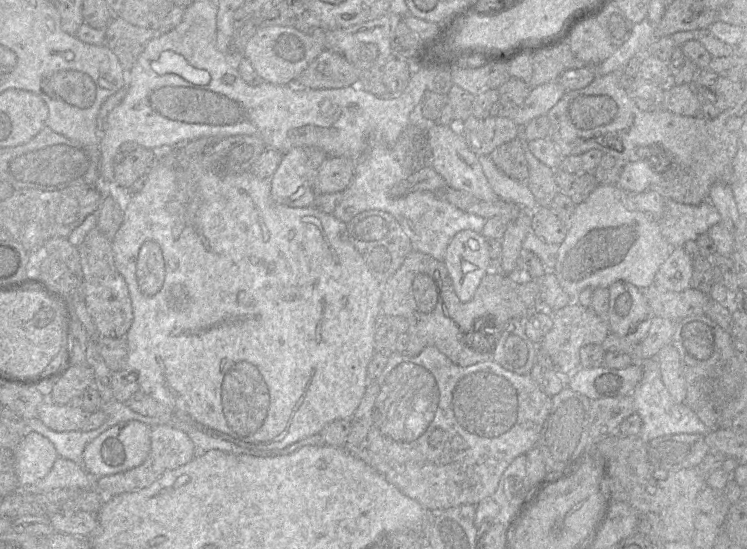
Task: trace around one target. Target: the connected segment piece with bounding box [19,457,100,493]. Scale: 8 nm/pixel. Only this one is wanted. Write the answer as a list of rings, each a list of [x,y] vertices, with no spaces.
[[[58,457],[44,478],[29,487],[19,487],[19,491],[47,493],[61,488],[96,489],[98,478],[74,461]]]

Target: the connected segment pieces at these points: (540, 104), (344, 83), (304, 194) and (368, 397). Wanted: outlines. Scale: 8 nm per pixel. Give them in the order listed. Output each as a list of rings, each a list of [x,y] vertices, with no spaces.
[[[558,81],[532,87],[528,97],[519,107],[513,110],[503,110],[500,105],[500,116],[524,127],[533,119],[547,115],[565,93],[565,88]]]
[[[322,51],[296,78],[294,85],[310,89],[335,89],[359,84],[361,70],[342,54]]]
[[[295,147],[283,154],[270,178],[271,196],[278,204],[308,207],[317,193],[313,187],[318,169],[328,155],[319,148]]]
[[[428,346],[419,355],[412,357],[393,352],[388,356],[387,363],[380,376],[367,385],[358,408],[350,418],[350,432],[344,447],[352,455],[376,470],[404,495],[417,501],[426,511],[442,511],[464,504],[477,505],[482,500],[491,498],[497,490],[502,474],[516,457],[525,455],[537,446],[540,432],[551,407],[551,397],[539,388],[530,374],[520,375],[511,372],[495,361],[489,360],[461,367],[454,364],[435,346]]]

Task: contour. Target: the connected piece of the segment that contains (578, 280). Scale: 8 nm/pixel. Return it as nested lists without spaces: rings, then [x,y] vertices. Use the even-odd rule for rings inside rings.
[[[598,184],[585,201],[576,205],[569,219],[568,232],[560,244],[555,268],[548,271],[553,271],[572,302],[577,302],[578,295],[587,287],[609,288],[617,282],[631,283],[639,289],[653,285],[660,266],[675,249],[663,236],[659,220],[645,212],[630,211],[624,207],[626,194],[628,192],[618,185]]]

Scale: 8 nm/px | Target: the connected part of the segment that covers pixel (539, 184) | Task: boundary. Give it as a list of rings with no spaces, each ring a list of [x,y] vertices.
[[[522,132],[518,139],[528,163],[527,186],[539,207],[550,207],[554,197],[559,193],[559,187],[555,181],[555,170],[543,164],[531,153],[528,146],[529,141],[522,137]]]

